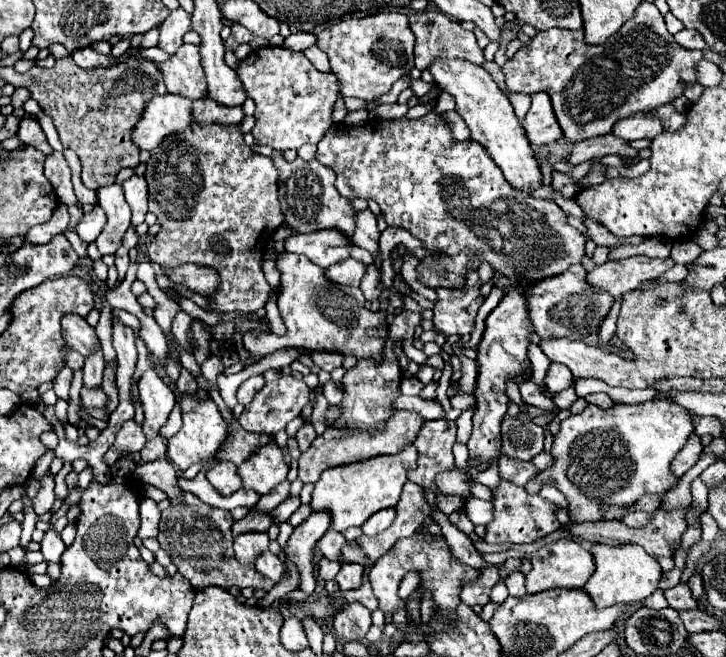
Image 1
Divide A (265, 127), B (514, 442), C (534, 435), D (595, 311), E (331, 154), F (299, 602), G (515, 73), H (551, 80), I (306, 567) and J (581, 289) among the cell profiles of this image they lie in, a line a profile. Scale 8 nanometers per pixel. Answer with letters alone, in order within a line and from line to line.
A
B C
D J
E
F
G H
I

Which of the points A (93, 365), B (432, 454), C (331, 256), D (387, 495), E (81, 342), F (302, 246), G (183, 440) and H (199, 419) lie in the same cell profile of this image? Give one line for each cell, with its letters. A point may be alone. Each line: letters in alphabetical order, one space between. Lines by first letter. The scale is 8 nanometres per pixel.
A
B
C F
D
E
G H

